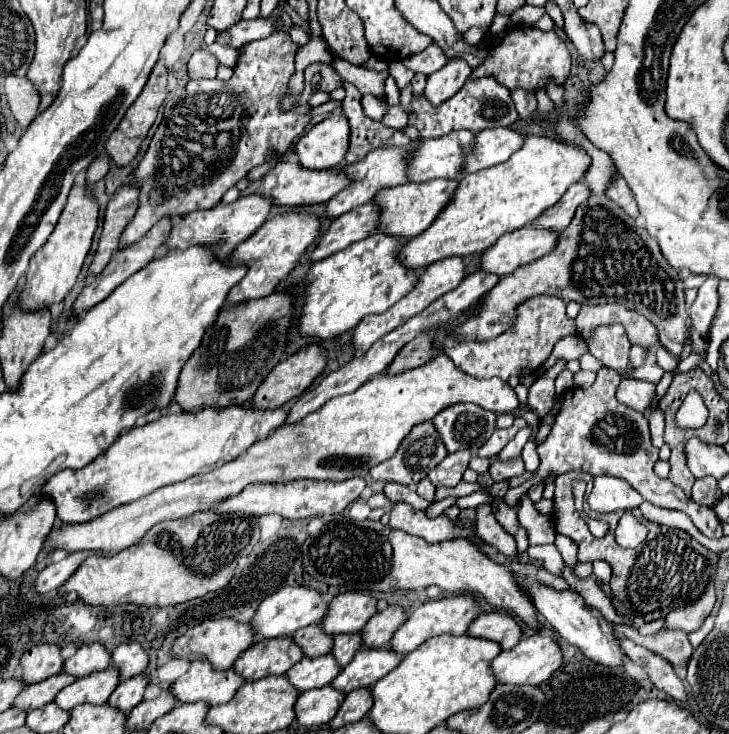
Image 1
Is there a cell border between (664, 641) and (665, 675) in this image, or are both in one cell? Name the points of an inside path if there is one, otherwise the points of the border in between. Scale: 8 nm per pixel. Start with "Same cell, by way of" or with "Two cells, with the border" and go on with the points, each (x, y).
Two cells, with the border (618, 637), (628, 638), (631, 642), (652, 650), (655, 654), (662, 656), (673, 665)

